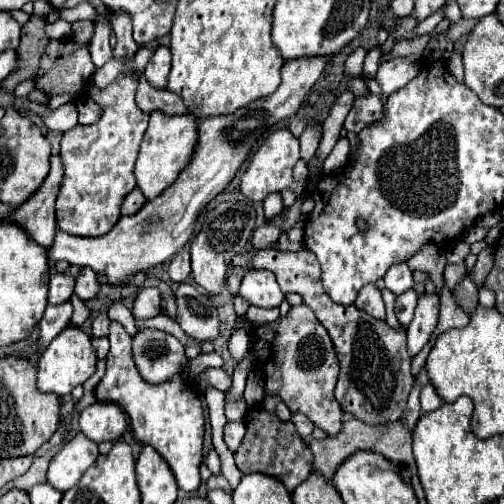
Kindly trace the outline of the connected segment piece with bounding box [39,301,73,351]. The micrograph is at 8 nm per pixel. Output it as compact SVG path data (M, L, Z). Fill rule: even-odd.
M65 301L61 305L47 305L45 309L45 315L39 323L41 327L41 335L39 335L39 341L41 341L41 349L43 351L53 337L57 337L71 321L71 315L73 315L73 305L71 301Z

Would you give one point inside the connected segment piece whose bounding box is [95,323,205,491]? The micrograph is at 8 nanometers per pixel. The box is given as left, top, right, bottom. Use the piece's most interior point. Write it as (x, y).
(169, 418)

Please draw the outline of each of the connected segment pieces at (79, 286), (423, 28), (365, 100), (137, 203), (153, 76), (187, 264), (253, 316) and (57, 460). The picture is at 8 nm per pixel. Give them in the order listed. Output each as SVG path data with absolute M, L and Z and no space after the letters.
M83 267L75 277L75 293L79 295L79 299L91 299L97 295L97 291L99 291L97 273L89 267Z
M441 7L437 13L433 13L433 15L429 16L416 26L415 31L418 31L418 37L430 34L436 26L439 25L443 19L445 19L443 11L445 11L445 7Z
M367 93L363 97L355 97L343 127L347 131L363 129L363 125L369 125L369 121L373 121L373 117L377 117L377 113L381 113L383 105L385 105L383 99L379 95L373 95L373 93Z
M135 187L135 189L123 199L121 215L133 215L133 213L137 213L137 209L141 209L141 205L143 205L145 201L147 201L147 199L143 197L143 193Z
M157 47L147 63L145 77L153 87L165 87L169 71L171 71L171 53L167 47Z
M185 247L181 253L177 253L177 257L173 257L169 275L173 281L183 281L189 273L191 273L191 259L189 259L189 249Z
M251 305L251 307L247 309L247 315L249 315L249 321L269 323L269 321L275 321L275 319L279 317L279 309L261 309L261 307Z
M77 433L53 457L47 471L47 481L59 491L67 491L79 483L83 473L95 463L97 457L99 457L97 445L89 441L83 433Z

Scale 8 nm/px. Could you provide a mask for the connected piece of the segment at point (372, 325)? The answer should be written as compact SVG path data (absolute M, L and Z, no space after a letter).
M265 249L257 253L257 257L253 259L253 267L273 271L279 287L285 293L289 291L299 293L303 297L303 303L311 307L319 323L327 329L341 365L341 373L335 385L335 399L341 405L341 409L367 425L383 425L399 421L413 387L413 373L411 373L413 357L409 355L407 349L405 327L393 329L387 325L387 321L373 319L355 305L345 307L337 305L335 301L329 301L329 295L323 291L321 285L317 257L313 257L309 249L297 253Z

